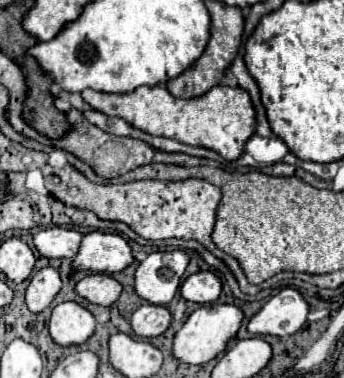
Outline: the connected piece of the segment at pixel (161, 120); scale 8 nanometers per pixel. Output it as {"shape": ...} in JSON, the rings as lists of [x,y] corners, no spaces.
{"shape":[[[216,85],[206,95],[194,99],[178,99],[170,95],[166,87],[138,87],[128,95],[100,93],[94,89],[84,89],[82,99],[92,105],[96,111],[108,117],[120,117],[136,129],[156,135],[170,137],[186,145],[206,147],[216,151],[226,161],[236,161],[244,153],[246,141],[254,135],[256,113],[250,101],[250,95],[240,87]]]}

